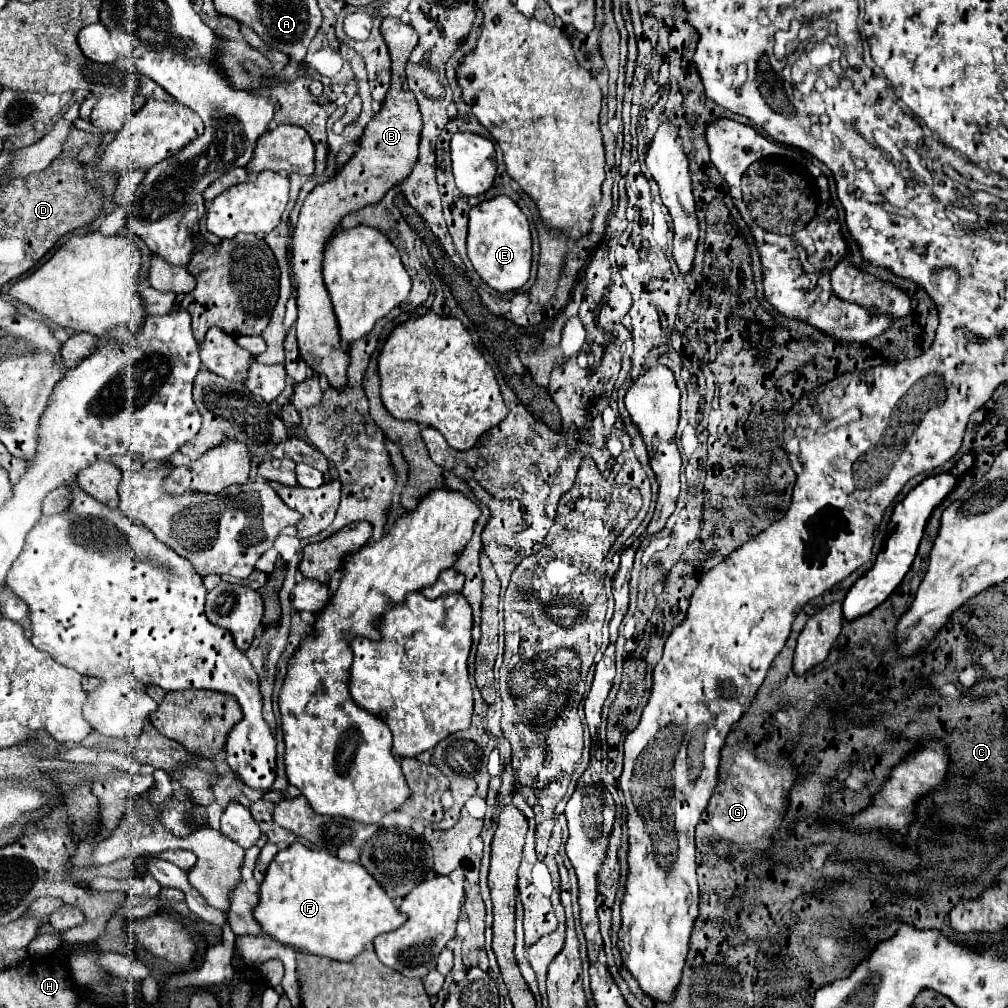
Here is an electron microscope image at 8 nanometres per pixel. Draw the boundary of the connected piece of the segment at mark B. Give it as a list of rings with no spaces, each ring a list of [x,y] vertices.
[[[387,16],[381,24],[383,38],[391,52],[391,88],[383,100],[381,110],[371,118],[367,124],[357,152],[345,162],[337,174],[317,184],[309,196],[305,198],[299,220],[291,232],[291,272],[295,280],[295,298],[297,298],[297,344],[303,360],[307,366],[311,366],[317,374],[325,374],[329,384],[337,390],[341,390],[347,384],[345,370],[349,366],[349,354],[341,348],[339,330],[335,312],[331,312],[331,298],[327,296],[327,288],[323,284],[321,276],[321,260],[323,260],[323,248],[331,232],[339,226],[343,216],[361,210],[369,204],[379,202],[393,186],[401,184],[407,174],[411,174],[411,168],[415,166],[415,160],[419,156],[419,136],[421,136],[421,112],[417,108],[417,100],[407,88],[407,76],[405,66],[409,60],[409,54],[413,52],[419,36],[409,26],[403,24],[399,18]]]

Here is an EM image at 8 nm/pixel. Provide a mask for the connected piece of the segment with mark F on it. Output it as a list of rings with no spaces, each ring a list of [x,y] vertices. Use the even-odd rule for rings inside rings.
[[[295,842],[279,850],[269,864],[255,918],[263,932],[295,950],[331,960],[353,960],[375,936],[405,924],[407,914],[399,912],[393,900],[361,864],[345,862],[329,852],[311,850]]]

